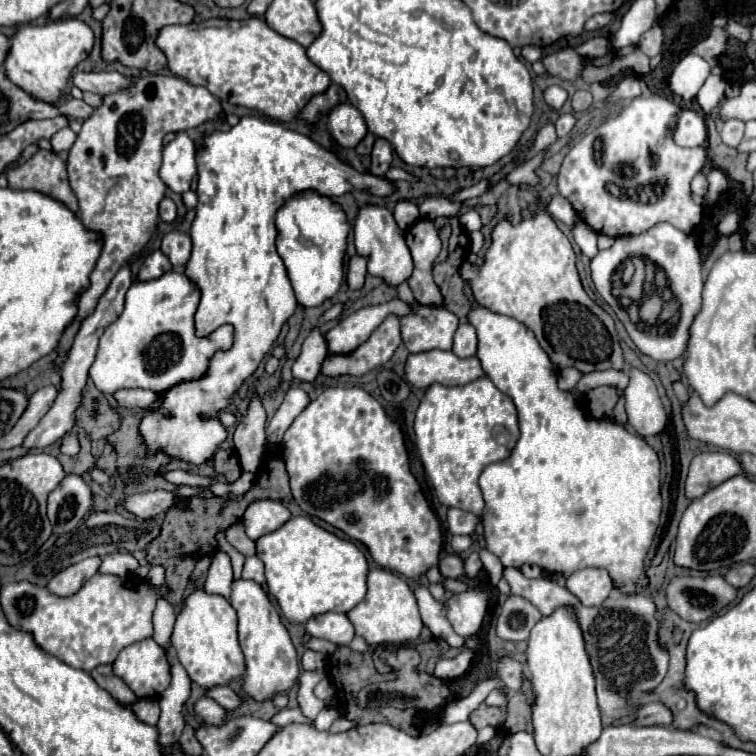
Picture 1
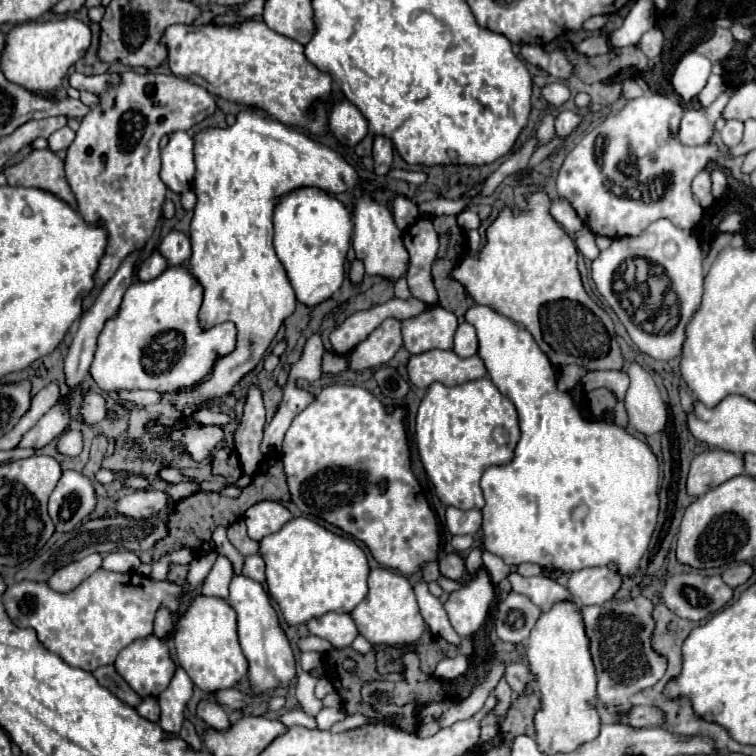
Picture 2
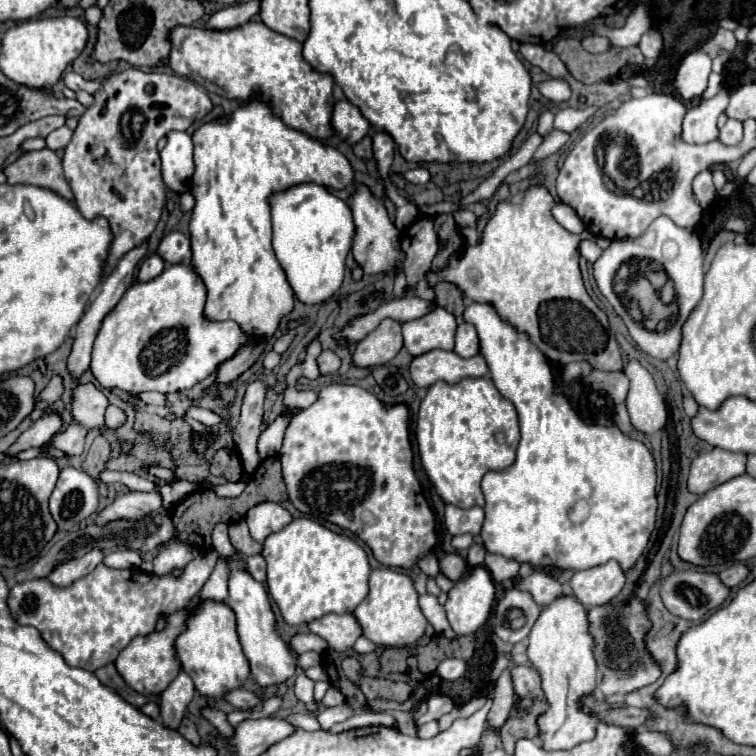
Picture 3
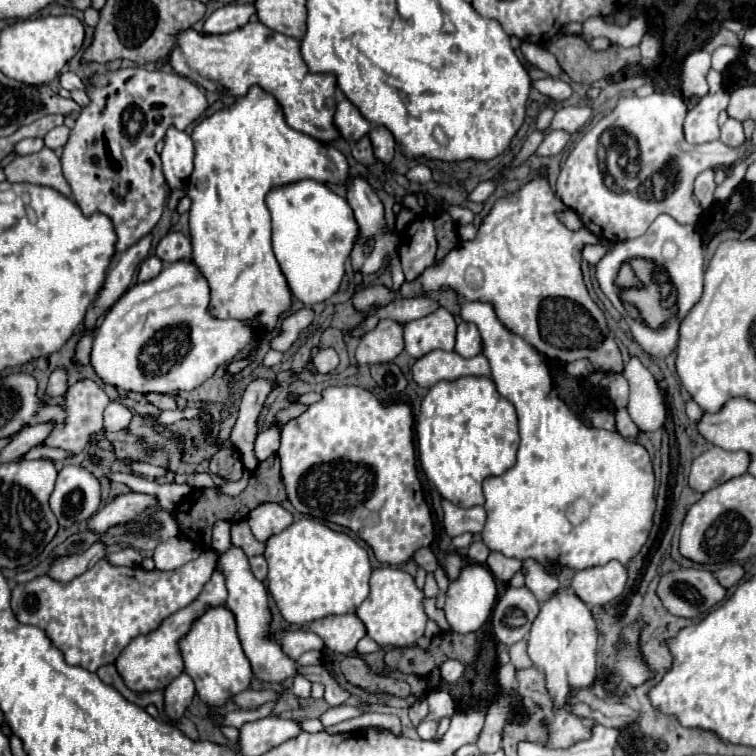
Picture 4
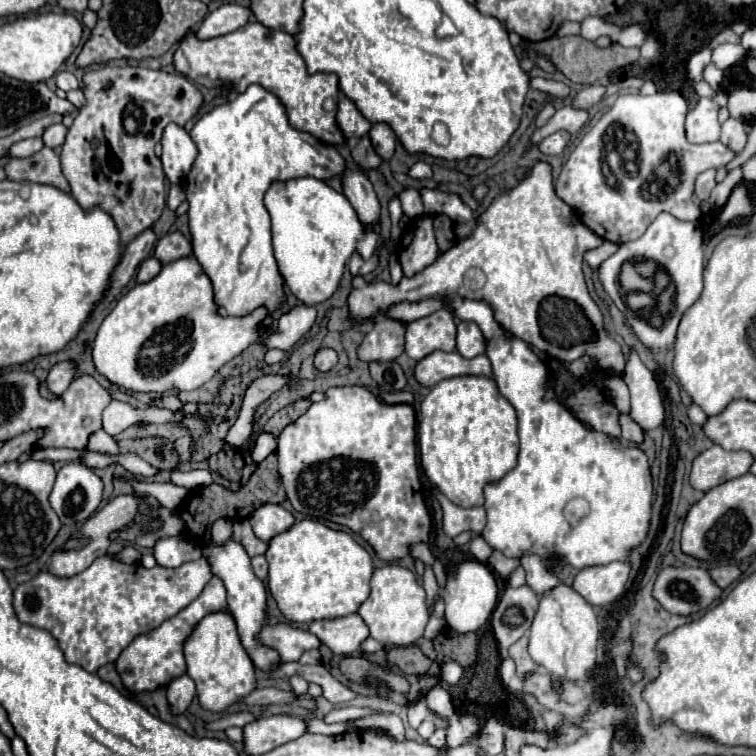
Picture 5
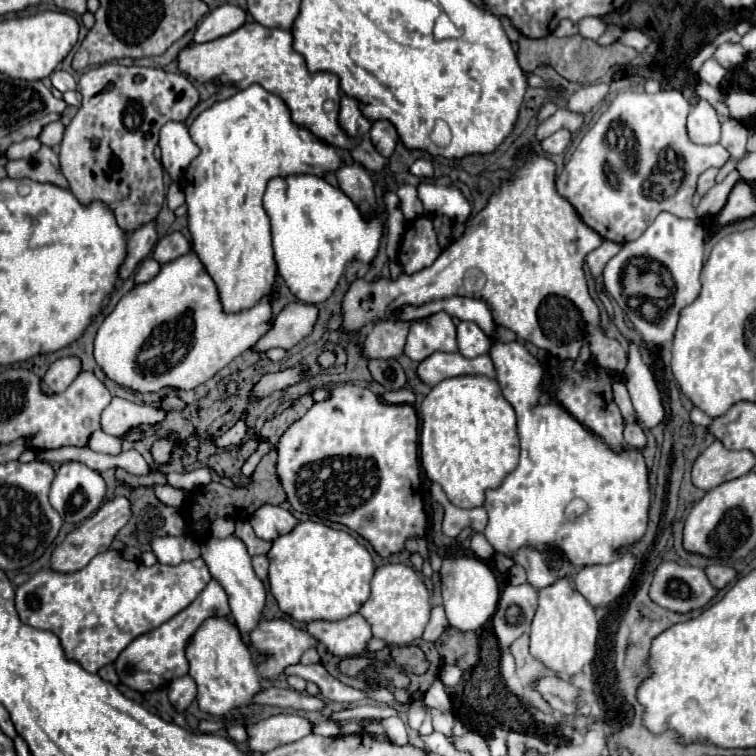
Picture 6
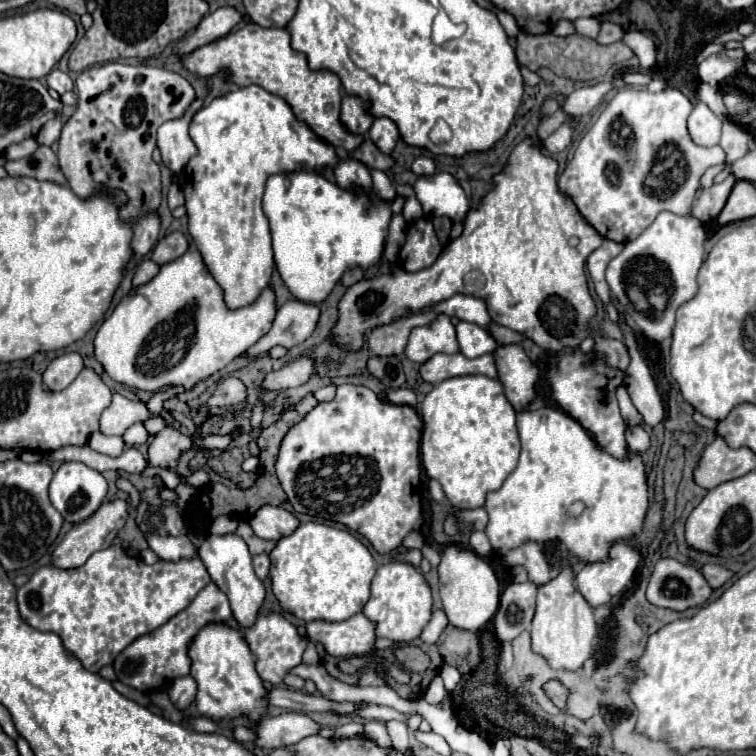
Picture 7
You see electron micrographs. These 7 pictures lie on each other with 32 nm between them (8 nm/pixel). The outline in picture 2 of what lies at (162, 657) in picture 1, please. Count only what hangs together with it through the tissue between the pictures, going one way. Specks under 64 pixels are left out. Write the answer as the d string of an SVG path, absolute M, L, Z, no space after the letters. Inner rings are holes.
M170 630L164 638L158 638L158 636L146 636L144 640L134 640L130 646L126 646L114 666L116 666L116 672L126 680L126 684L136 692L140 694L142 698L148 698L148 696L160 696L160 692L164 692L164 688L168 688L172 676L174 676L174 670L176 670L176 664L170 656L170 640L174 638L174 630Z

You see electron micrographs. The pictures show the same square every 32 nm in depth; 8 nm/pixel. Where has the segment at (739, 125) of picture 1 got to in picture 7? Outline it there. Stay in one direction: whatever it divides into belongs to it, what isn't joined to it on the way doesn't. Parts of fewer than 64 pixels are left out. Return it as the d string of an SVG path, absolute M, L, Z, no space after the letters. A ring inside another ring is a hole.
M730 120L724 124L720 148L726 152L726 162L734 162L748 152L748 138L750 138L750 134L744 132L738 124L734 124Z

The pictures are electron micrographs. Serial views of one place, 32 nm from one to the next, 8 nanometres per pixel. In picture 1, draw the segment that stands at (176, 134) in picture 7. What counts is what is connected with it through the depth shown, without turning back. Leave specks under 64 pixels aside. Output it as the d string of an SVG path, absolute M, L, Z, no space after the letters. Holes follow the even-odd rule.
M176 132L174 140L164 146L160 178L172 192L190 190L190 182L196 174L194 142L186 132Z

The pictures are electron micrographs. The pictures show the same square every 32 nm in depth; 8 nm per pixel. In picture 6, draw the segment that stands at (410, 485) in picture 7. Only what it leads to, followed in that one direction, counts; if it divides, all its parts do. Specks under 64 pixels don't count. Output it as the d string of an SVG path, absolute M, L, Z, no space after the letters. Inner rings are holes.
M336 386L328 400L316 402L280 438L278 478L286 484L286 490L304 490L304 514L348 526L386 558L404 550L406 538L424 536L426 532L426 512L420 496L418 428L420 420L414 406L380 402L372 390L362 386Z

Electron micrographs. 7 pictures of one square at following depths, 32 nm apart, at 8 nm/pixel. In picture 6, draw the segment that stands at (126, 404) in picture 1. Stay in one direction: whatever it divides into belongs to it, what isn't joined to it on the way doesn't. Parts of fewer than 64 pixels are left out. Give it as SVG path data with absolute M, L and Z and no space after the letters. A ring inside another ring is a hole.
M170 394L170 396L166 396L166 398L162 400L162 408L164 408L166 412L172 412L172 410L182 412L182 410L186 408L186 404L184 404L176 394Z

